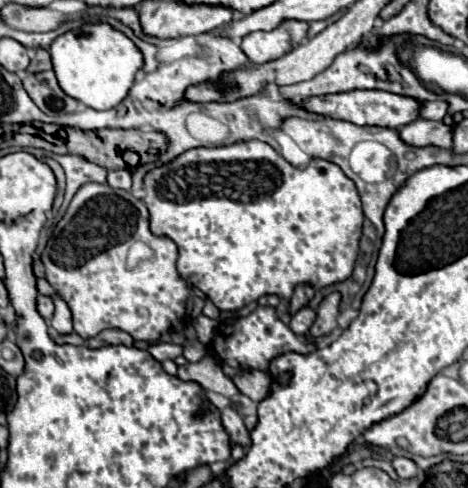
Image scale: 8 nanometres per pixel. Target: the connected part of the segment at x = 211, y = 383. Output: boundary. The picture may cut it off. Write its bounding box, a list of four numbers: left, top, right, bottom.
[177,358,239,398]

